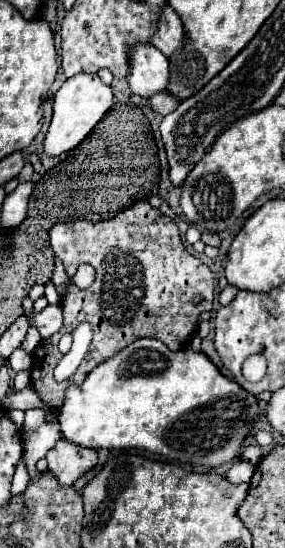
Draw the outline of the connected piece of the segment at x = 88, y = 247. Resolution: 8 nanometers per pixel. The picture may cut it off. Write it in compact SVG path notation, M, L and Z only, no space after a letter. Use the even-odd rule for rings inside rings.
M148 198L138 200L108 220L60 222L50 230L50 246L54 254L62 258L68 278L72 278L76 268L84 262L96 270L96 280L90 288L80 290L76 284L68 284L60 300L64 314L60 332L42 340L32 352L32 386L40 400L54 410L58 410L64 402L64 390L68 388L68 380L54 380L54 368L60 360L58 342L64 334L74 332L78 324L92 324L94 336L86 354L90 360L82 360L70 382L84 380L92 368L112 358L136 338L146 336L162 340L170 350L186 348L192 336L198 332L198 316L212 310L214 278L210 268L184 248L176 222L152 208ZM194 294L204 296L202 304L192 304Z

